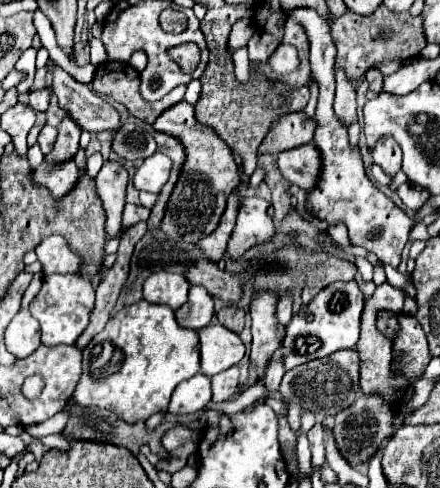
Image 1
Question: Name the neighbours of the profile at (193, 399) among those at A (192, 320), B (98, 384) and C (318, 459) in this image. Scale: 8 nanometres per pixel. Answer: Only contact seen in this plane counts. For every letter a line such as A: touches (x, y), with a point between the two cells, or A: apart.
A: apart
B: touches (175, 389)
C: apart

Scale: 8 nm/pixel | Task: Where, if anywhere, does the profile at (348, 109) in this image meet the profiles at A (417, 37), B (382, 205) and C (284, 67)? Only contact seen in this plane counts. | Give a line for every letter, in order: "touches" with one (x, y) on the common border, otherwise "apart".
A: touches (346, 74)
B: touches (334, 98)
C: apart

